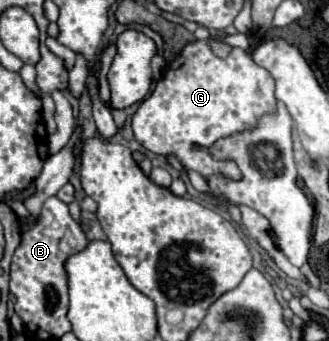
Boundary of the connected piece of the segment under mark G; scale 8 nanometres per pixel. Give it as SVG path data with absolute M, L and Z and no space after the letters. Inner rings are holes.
M194 40L184 46L180 56L170 62L164 76L158 80L154 92L142 100L136 114L132 116L132 130L134 138L140 142L140 146L152 154L158 156L176 156L184 170L194 170L204 178L210 178L214 174L220 174L230 180L240 180L242 174L232 160L216 160L208 154L208 148L218 140L232 134L240 134L244 130L256 128L256 122L264 114L276 112L276 96L274 96L274 78L258 66L250 52L242 48L232 48L232 52L226 58L218 58L210 46L202 40Z

